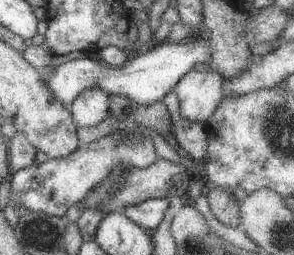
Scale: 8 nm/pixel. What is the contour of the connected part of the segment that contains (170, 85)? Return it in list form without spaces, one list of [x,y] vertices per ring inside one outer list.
[[[197,36],[177,44],[165,40],[162,43],[156,43],[153,47],[149,45],[139,52],[135,59],[127,62],[123,67],[101,65],[101,63],[86,56],[85,59],[77,59],[57,65],[49,73],[49,77],[42,78],[43,83],[49,87],[49,91],[65,107],[69,107],[75,97],[81,91],[85,91],[87,87],[99,87],[105,93],[123,95],[123,97],[131,99],[133,104],[145,106],[162,101],[163,97],[169,95],[169,91],[174,89],[189,71],[194,70],[195,65],[198,63],[209,64],[210,62],[211,45],[209,45],[209,40]]]

